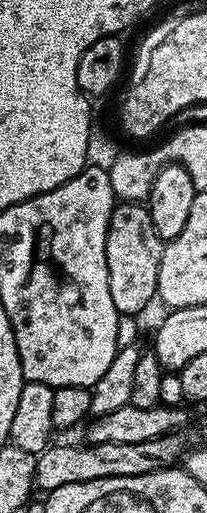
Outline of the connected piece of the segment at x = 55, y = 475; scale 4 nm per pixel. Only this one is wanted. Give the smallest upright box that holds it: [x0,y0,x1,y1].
[34,432,188,491]

